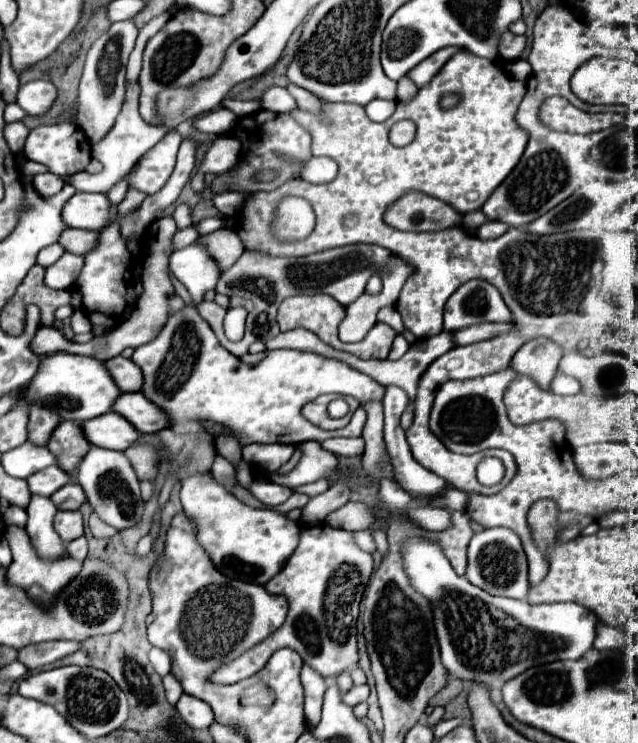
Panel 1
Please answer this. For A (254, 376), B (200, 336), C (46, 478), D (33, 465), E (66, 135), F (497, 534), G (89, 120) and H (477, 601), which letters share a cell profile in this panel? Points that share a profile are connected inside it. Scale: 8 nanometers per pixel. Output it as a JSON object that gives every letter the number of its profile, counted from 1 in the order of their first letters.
{"A":1,"B":1,"C":2,"D":3,"E":4,"F":5,"G":6,"H":7}

